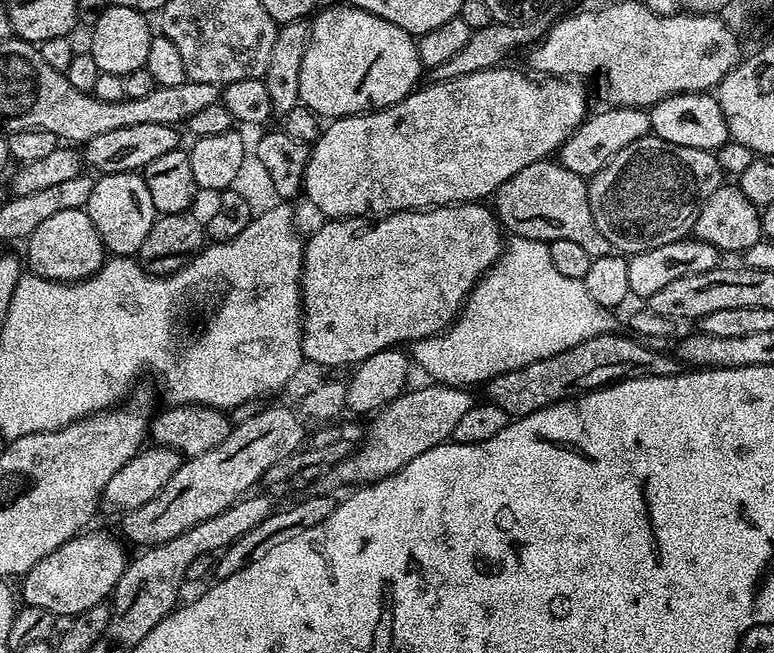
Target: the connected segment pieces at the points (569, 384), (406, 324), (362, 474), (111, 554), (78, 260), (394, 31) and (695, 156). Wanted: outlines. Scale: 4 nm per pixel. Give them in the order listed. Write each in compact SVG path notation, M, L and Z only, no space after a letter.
M607 332L594 338L586 338L586 342L578 342L578 346L562 350L562 354L554 354L550 358L530 362L518 370L498 374L493 380L487 381L487 403L498 406L509 417L519 418L534 414L551 404L583 396L586 392L595 392L598 388L606 388L609 384L618 384L622 380L680 375L682 364L675 355L667 356L656 349L659 347L649 346L631 335L620 335Z
M469 202L467 204L450 204L443 208L393 212L373 220L368 218L332 218L324 222L324 225L312 237L307 237L304 245L304 269L300 271L300 299L304 325L304 333L300 341L305 360L316 362L325 370L340 368L343 364L355 366L387 348L404 346L404 343L407 345L409 342L415 342L427 336L437 336L438 333L443 332L459 316L465 300L472 292L472 287L480 281L485 272L492 268L492 263L500 256L506 244L505 237L500 237L502 225L497 220L495 211L491 207L483 208L484 206L480 202Z
M429 385L406 390L373 417L374 422L362 448L333 467L332 478L336 483L356 486L392 476L406 466L407 462L412 462L418 455L445 443L451 437L459 419L473 408L476 398L469 393L469 389L462 386Z
M85 530L73 540L67 540L58 550L54 550L46 558L42 558L42 562L38 562L30 571L24 573L22 577L22 583L24 583L24 598L22 600L24 604L38 606L38 610L50 610L52 615L57 618L63 618L63 616L73 618L111 597L118 578L122 578L124 573L125 545L119 539L116 539L117 541L111 540L104 532L92 531Z
M79 208L78 210L58 210L58 214L53 214L52 217L46 218L46 222L41 222L38 226L38 230L34 230L31 236L27 237L26 244L28 244L28 260L26 256L26 264L28 264L33 273L37 276L41 276L42 278L46 278L47 280L63 280L65 282L75 282L78 280L85 280L87 276L92 276L98 271L98 269L103 266L106 259L106 249L104 243L102 242L102 238L98 234L98 230L94 230L94 222L90 222L90 218L88 217L87 211L83 208Z
M324 6L315 13L308 30L298 94L300 103L321 118L358 116L402 102L421 83L420 72L416 40L402 26L366 10Z
M649 134L638 138L638 142L630 142L630 146L622 146L622 150L618 150L618 154L614 154L614 158L610 158L610 162L606 162L606 166L602 166L602 170L598 170L598 174L587 177L587 181L590 214L594 214L594 226L598 226L598 230L602 230L606 242L610 242L617 253L631 254L645 252L651 248L666 246L675 240L685 239L695 229L698 214L702 210L704 203L710 198L710 194L714 194L714 190L720 188L722 173L720 163L716 161L713 153L706 150L690 150L690 146L674 146L674 142L666 142L662 138Z

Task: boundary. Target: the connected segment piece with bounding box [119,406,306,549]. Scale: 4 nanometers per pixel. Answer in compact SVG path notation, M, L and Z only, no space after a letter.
M261 407L252 417L237 423L226 442L214 446L214 450L206 450L206 454L187 457L174 478L170 478L146 506L123 513L119 535L129 545L153 548L156 544L170 542L170 538L178 538L178 534L198 526L206 518L214 518L214 514L222 514L222 510L249 495L255 489L252 487L263 481L270 466L278 466L278 462L287 456L295 456L301 451L306 440L305 421L293 412L288 408Z

